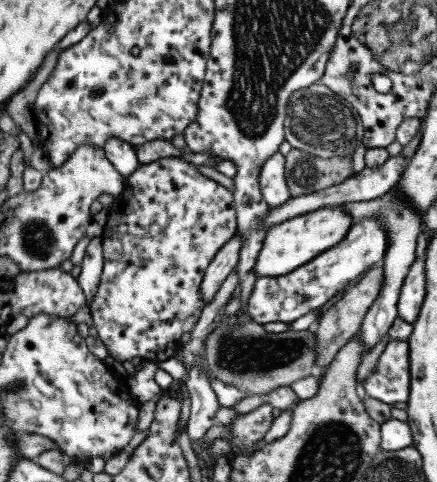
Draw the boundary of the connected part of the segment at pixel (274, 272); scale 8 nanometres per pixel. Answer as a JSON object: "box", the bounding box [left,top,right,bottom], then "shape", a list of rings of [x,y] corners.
{"box":[252,205,354,276],"shape":[[[339,205],[320,207],[316,210],[276,223],[266,231],[264,244],[252,267],[252,274],[260,276],[284,276],[292,270],[311,262],[324,251],[342,242],[354,223],[354,218]]]}

